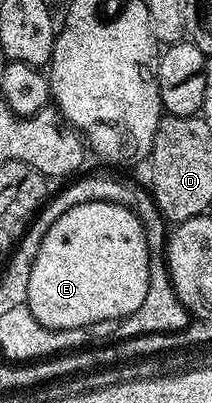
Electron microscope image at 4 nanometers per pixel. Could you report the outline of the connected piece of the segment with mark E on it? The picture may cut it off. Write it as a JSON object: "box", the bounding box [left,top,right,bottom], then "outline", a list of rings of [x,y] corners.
{"box":[25,202,150,330],"outline":[[[118,202],[76,204],[72,208],[68,208],[68,212],[64,212],[64,216],[60,216],[60,220],[56,220],[56,224],[52,224],[52,228],[48,228],[48,232],[44,232],[44,240],[40,240],[36,260],[32,260],[32,277],[28,279],[28,296],[25,306],[32,312],[32,316],[36,316],[36,320],[40,320],[40,324],[53,330],[71,330],[81,326],[97,327],[98,322],[112,321],[111,323],[113,323],[115,320],[127,318],[132,312],[136,312],[136,308],[140,308],[144,304],[144,296],[148,296],[149,267],[150,249],[146,243],[146,229],[143,228],[142,221],[128,207],[121,206]]]}

